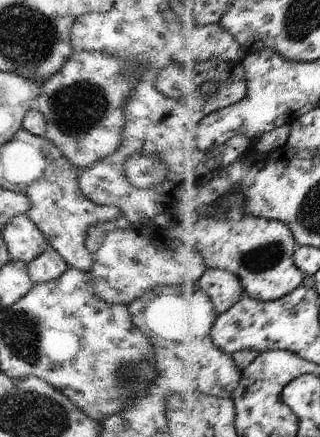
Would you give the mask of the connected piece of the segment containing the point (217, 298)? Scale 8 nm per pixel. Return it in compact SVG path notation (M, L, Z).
M209 267L200 284L211 295L220 314L228 313L246 295L241 277L225 269Z

